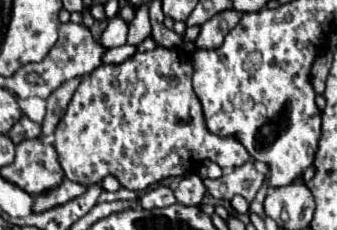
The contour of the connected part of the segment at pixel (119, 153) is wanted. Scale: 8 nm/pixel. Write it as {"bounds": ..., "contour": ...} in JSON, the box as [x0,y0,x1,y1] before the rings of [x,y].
{"bounds":[53,45,251,191],"contour":[[[161,45],[153,51],[135,53],[131,59],[119,65],[99,65],[93,73],[83,77],[55,131],[53,147],[59,155],[65,177],[79,185],[93,185],[101,183],[103,177],[113,175],[125,189],[143,191],[161,179],[185,177],[187,173],[199,169],[197,165],[201,165],[205,159],[215,161],[221,169],[233,169],[241,163],[247,163],[251,155],[239,139],[219,137],[207,129],[201,103],[191,87],[191,77],[191,53],[185,53],[183,49],[167,49]]]}

